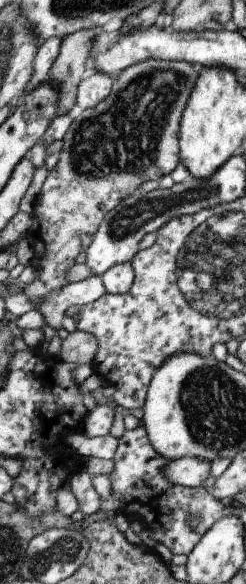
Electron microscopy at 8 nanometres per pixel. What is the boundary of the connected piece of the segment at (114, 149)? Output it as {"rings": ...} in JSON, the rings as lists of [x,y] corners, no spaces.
{"rings":[[[151,58],[140,61],[139,63],[132,63],[129,65],[129,67],[123,68],[116,75],[116,78],[112,82],[110,92],[107,96],[105,96],[105,99],[102,99],[92,108],[76,111],[71,125],[69,125],[67,128],[67,131],[59,144],[58,161],[55,167],[46,173],[46,178],[39,189],[38,196],[36,197],[36,201],[32,207],[32,224],[30,227],[30,232],[28,232],[25,237],[29,247],[32,249],[30,266],[37,271],[37,277],[35,277],[28,284],[22,284],[20,287],[20,293],[22,293],[25,298],[30,300],[33,306],[39,306],[46,299],[47,294],[57,292],[69,284],[66,280],[66,273],[70,267],[75,264],[75,257],[77,257],[81,251],[85,251],[87,246],[91,243],[93,234],[97,231],[98,225],[102,222],[102,219],[105,217],[106,213],[109,213],[109,211],[111,211],[113,207],[117,206],[122,199],[130,196],[133,191],[135,191],[135,189],[137,189],[137,187],[143,183],[143,181],[157,180],[159,177],[163,177],[163,175],[171,173],[171,171],[175,169],[177,163],[180,162],[180,157],[178,154],[178,127],[187,98],[189,97],[190,91],[193,89],[195,81],[198,77],[198,69],[199,67],[195,64],[187,63],[183,60],[165,61]]]}

